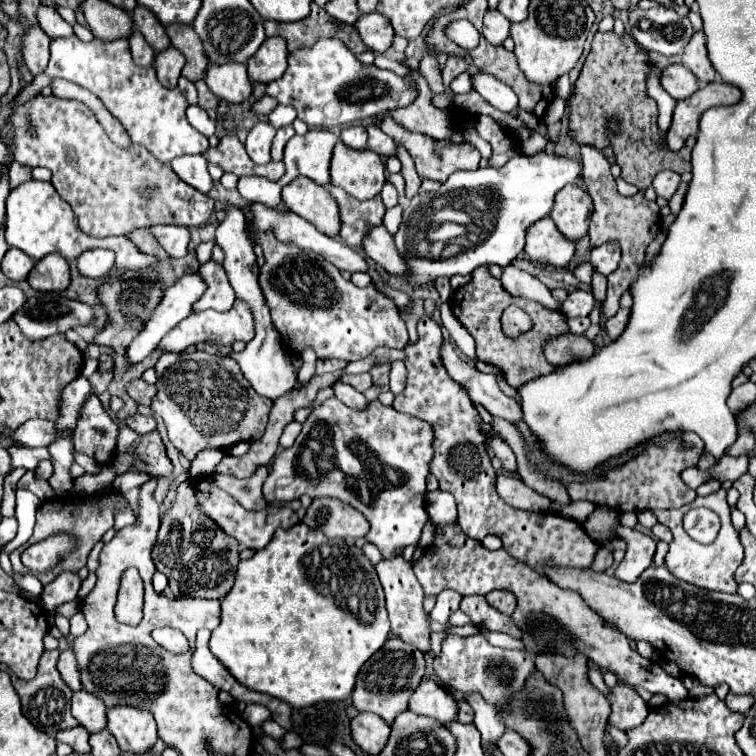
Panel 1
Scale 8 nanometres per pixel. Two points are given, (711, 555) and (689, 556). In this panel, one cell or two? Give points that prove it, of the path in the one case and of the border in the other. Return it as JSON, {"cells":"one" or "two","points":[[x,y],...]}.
{"cells":"one","points":[[700,555]]}

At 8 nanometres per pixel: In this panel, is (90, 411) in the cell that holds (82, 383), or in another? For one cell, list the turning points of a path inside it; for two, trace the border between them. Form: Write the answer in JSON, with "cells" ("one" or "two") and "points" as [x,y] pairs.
{"cells":"two","points":[[72,431],[75,429],[79,417],[80,407],[83,405],[83,402],[85,402],[86,397],[89,394],[93,393]]}

